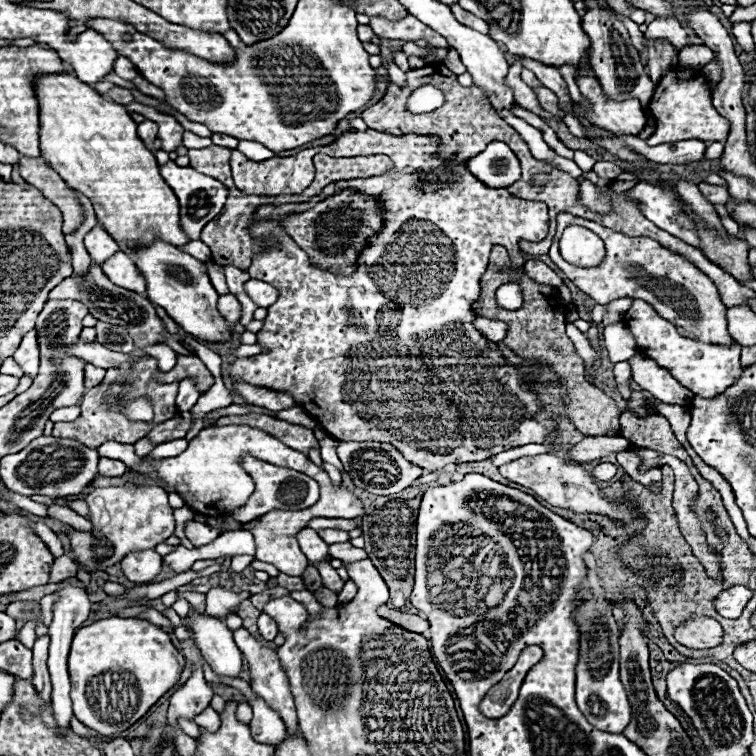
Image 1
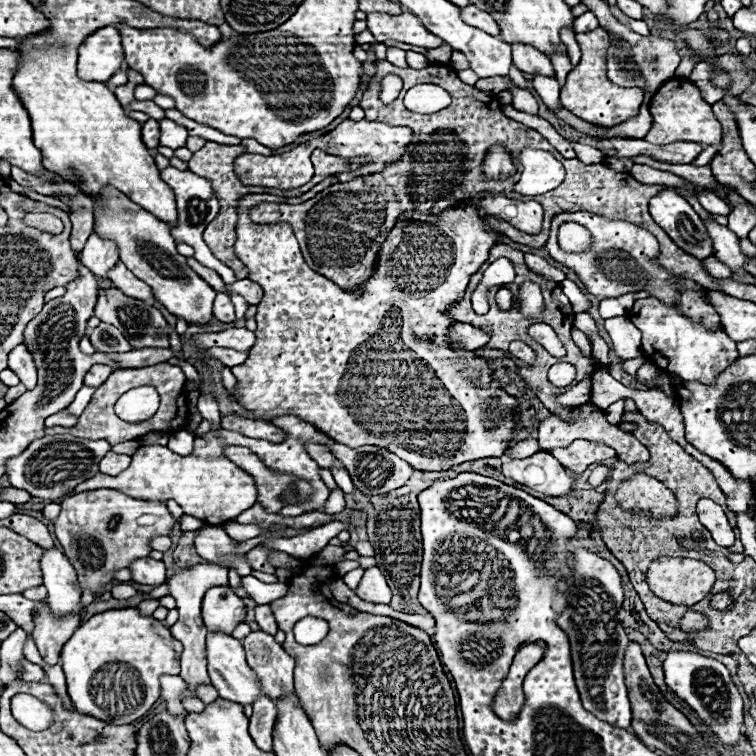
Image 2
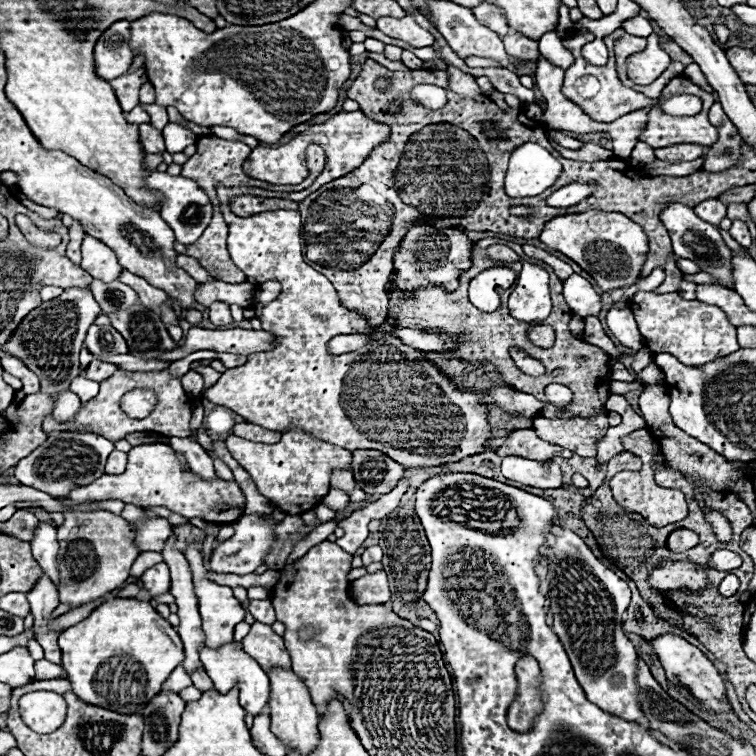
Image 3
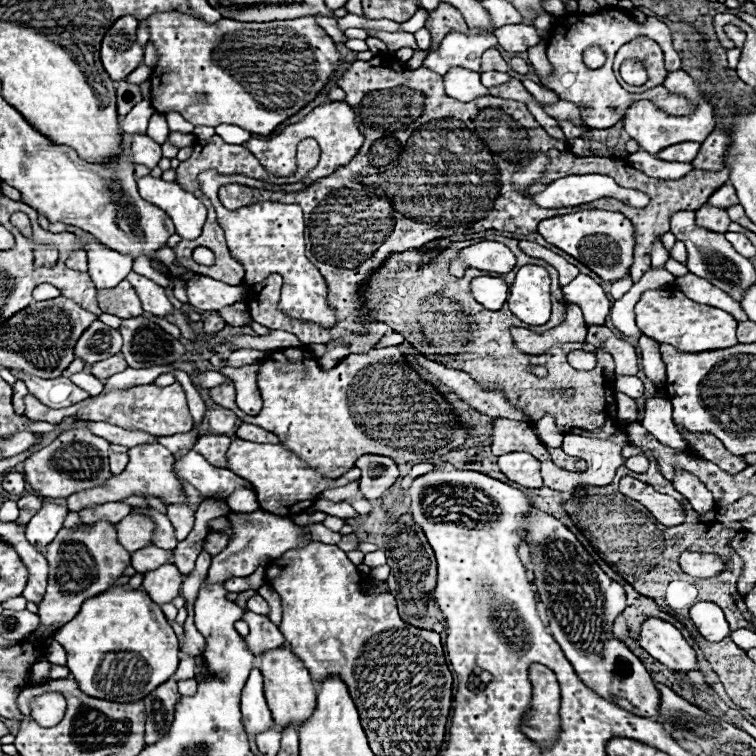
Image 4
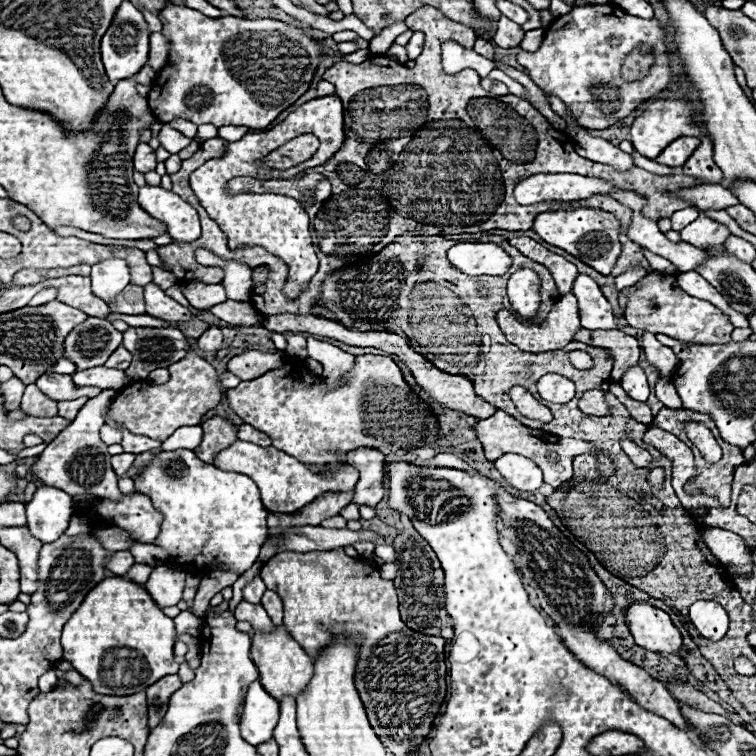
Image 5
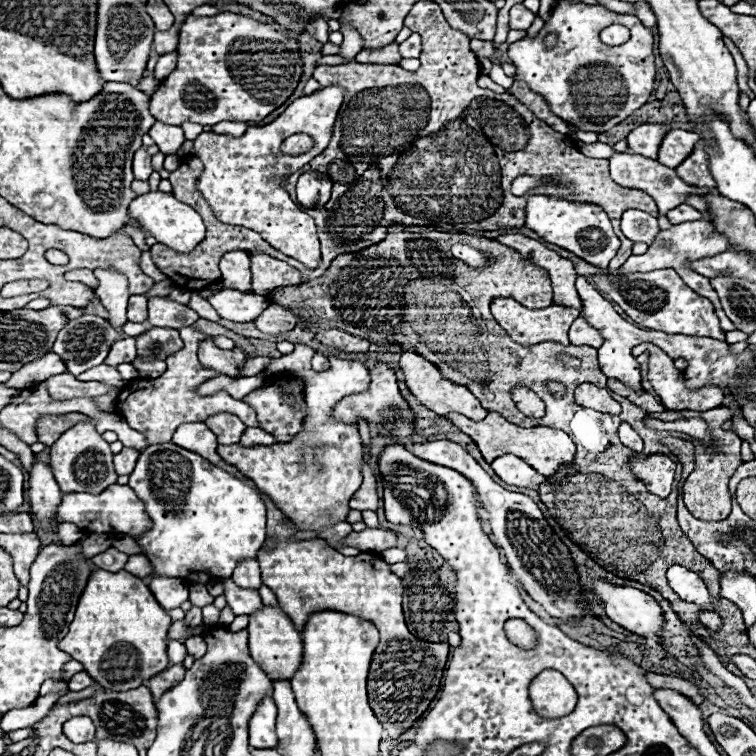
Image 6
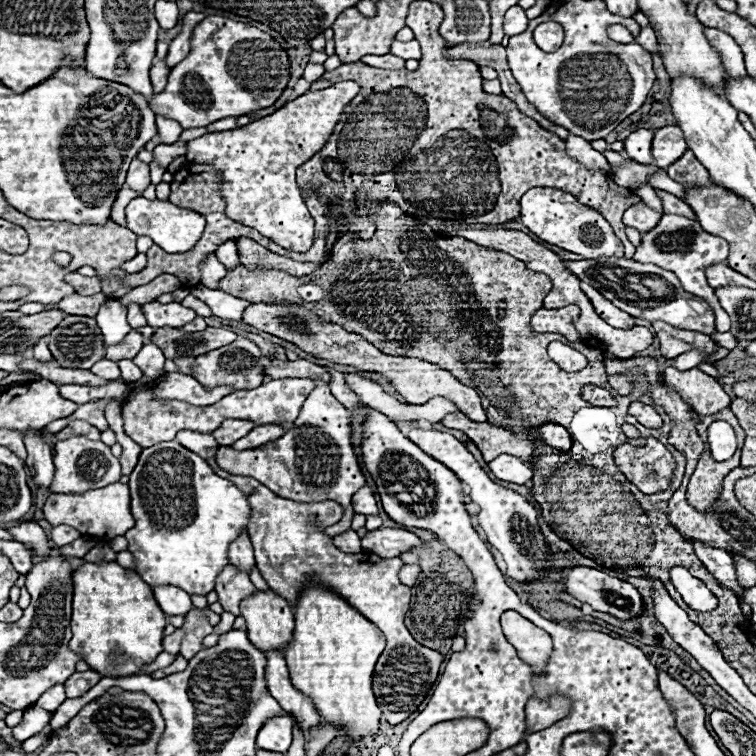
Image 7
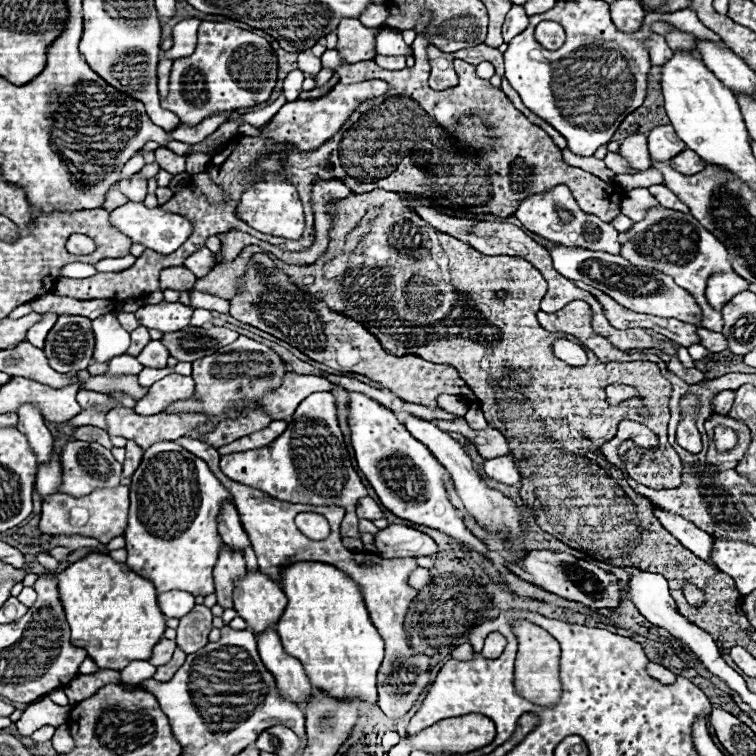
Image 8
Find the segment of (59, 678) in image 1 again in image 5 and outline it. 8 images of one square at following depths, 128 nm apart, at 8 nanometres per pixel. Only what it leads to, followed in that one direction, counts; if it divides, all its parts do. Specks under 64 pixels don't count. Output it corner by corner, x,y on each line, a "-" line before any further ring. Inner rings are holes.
38,484
32,500
26,504
28,528
42,542
54,542
68,528
72,518
72,498
46,484

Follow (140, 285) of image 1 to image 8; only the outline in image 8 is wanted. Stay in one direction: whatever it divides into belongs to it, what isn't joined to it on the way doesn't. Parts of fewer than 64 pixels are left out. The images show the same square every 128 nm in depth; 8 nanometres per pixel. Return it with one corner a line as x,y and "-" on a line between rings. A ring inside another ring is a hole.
160,302
160,304
146,304
138,308
136,318
142,326
154,328
160,332
176,332
186,326
190,326
192,308
184,306
180,302

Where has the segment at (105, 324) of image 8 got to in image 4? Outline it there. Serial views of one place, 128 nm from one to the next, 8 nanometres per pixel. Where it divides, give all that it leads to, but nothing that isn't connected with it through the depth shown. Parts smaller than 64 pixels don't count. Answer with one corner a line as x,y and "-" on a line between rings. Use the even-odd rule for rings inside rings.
88,240
88,274
98,290
118,286
132,272
132,256

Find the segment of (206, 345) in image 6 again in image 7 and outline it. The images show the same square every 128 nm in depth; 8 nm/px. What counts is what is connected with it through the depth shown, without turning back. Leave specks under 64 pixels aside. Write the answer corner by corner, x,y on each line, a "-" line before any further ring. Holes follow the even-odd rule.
238,336
236,342
206,352
202,356
196,356
194,364
192,364
192,376
202,384
202,386
218,386
218,384
230,384
234,390
242,390
242,388
258,388
264,382
270,380
268,374
264,374
264,368
270,364
270,358
262,354
262,350
250,342
248,338
-
236,368
246,368
246,372
232,372

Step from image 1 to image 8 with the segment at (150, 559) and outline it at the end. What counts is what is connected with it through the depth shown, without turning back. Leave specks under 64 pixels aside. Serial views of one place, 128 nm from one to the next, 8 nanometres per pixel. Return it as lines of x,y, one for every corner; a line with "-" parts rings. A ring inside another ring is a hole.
170,590
158,594
158,604
168,618
182,618
194,608
194,596
182,590

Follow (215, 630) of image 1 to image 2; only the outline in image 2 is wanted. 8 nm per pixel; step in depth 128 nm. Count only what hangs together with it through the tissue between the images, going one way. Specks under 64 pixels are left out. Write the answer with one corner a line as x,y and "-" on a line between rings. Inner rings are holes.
208,634
206,636
206,648
208,648
208,672
212,686
218,690
220,698
232,700
238,704
254,704
258,696
264,696
258,678
254,676
254,670
246,664
246,654
240,644
240,640
226,636
226,634

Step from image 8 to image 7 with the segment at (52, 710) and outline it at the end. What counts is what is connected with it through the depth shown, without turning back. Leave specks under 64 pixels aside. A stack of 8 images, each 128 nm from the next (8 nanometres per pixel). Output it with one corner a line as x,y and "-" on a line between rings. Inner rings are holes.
33,705
24,712
24,718
18,726
14,726
14,738
24,742
34,734
40,732
49,723
52,714
43,708

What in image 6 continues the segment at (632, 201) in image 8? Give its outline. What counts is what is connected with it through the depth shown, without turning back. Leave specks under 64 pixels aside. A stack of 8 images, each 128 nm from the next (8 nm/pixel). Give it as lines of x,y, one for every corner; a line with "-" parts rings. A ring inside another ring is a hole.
626,210
622,214
622,232
632,242
646,242
650,244
658,234
658,218
642,212
642,210

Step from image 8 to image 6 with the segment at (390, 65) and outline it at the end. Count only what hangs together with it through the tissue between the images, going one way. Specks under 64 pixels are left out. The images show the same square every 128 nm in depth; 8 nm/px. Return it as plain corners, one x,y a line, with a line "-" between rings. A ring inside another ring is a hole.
392,42
392,44
388,44
388,48
362,50
362,52
356,54
356,60
364,62
364,64
398,64
400,62
398,44

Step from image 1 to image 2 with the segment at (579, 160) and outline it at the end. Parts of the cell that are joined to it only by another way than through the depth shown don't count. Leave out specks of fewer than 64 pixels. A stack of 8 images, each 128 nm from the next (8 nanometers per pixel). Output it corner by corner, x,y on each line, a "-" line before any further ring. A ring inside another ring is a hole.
574,144
574,150
576,150
576,158
582,160
584,164
598,164
604,160
604,154
592,146
584,146
584,144

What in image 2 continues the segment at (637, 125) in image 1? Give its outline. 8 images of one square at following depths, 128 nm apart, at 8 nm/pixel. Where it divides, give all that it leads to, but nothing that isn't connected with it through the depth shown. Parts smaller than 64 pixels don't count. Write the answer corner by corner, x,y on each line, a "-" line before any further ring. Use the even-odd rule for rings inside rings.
598,28
594,32
576,34
576,40
582,48
582,60
566,76
566,84
560,92
560,100
562,100
564,108
568,108
578,118
582,118
590,124
598,124
598,126
616,126
616,124
636,116
640,104
644,102
642,90
640,88
616,86
606,76
606,52
610,48
608,32

